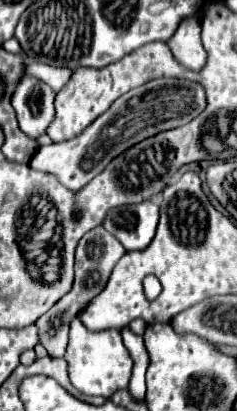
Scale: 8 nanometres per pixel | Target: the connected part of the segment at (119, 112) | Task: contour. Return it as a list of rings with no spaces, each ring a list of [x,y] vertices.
[[[155,79],[141,87],[131,89],[123,97],[119,97],[111,109],[107,109],[101,117],[97,117],[81,135],[61,141],[43,145],[31,159],[31,167],[37,171],[45,171],[57,175],[59,181],[71,189],[83,189],[95,175],[99,175],[105,165],[127,151],[131,145],[153,137],[161,131],[177,129],[193,121],[203,109],[207,107],[205,89],[201,83],[187,81],[187,79]]]

